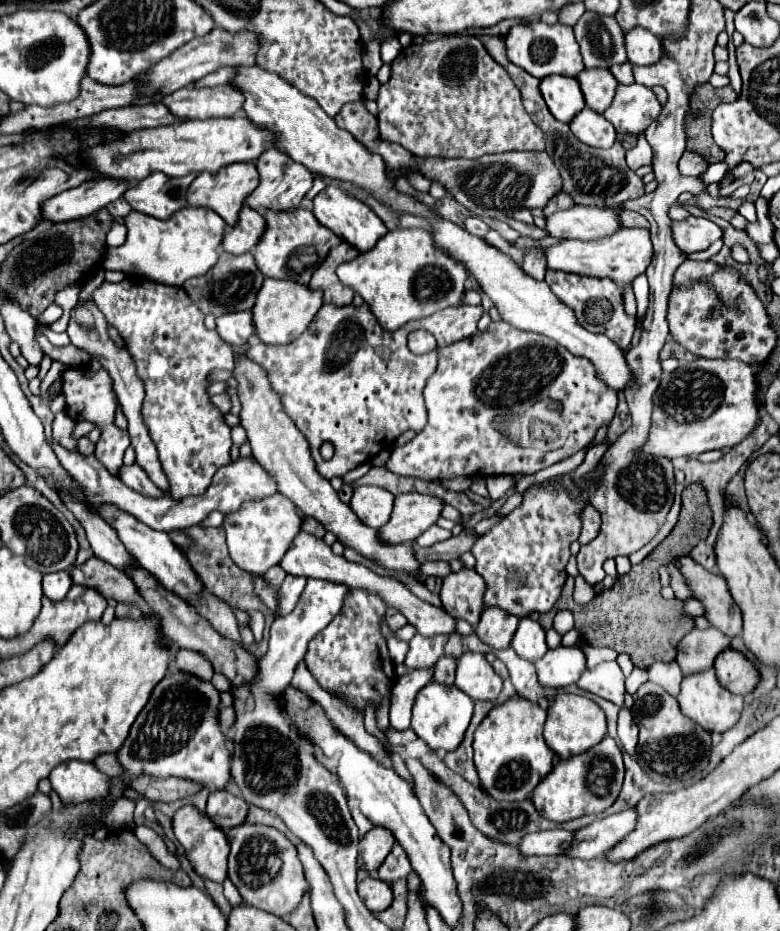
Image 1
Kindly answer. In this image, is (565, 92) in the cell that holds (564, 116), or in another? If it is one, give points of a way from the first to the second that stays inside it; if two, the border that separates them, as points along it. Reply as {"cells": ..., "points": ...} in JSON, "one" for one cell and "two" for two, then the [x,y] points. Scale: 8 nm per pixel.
{"cells":"one","points":[[569,104]]}

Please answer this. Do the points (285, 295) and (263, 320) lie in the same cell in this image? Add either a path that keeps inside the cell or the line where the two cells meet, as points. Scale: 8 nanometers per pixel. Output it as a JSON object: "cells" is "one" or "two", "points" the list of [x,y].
{"cells":"one","points":[[275,308]]}

